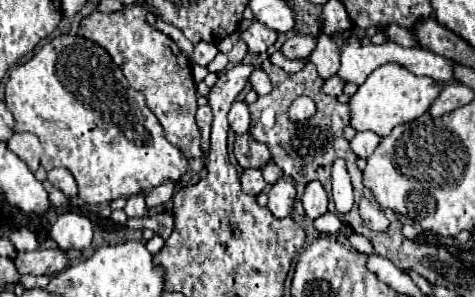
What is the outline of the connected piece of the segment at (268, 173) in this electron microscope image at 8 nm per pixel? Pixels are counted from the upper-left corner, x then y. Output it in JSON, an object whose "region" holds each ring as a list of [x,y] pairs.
{"region":[[[270,161],[270,163],[266,163],[266,167],[262,167],[262,177],[264,177],[264,181],[266,181],[268,185],[274,185],[276,179],[282,177],[282,171]]]}

